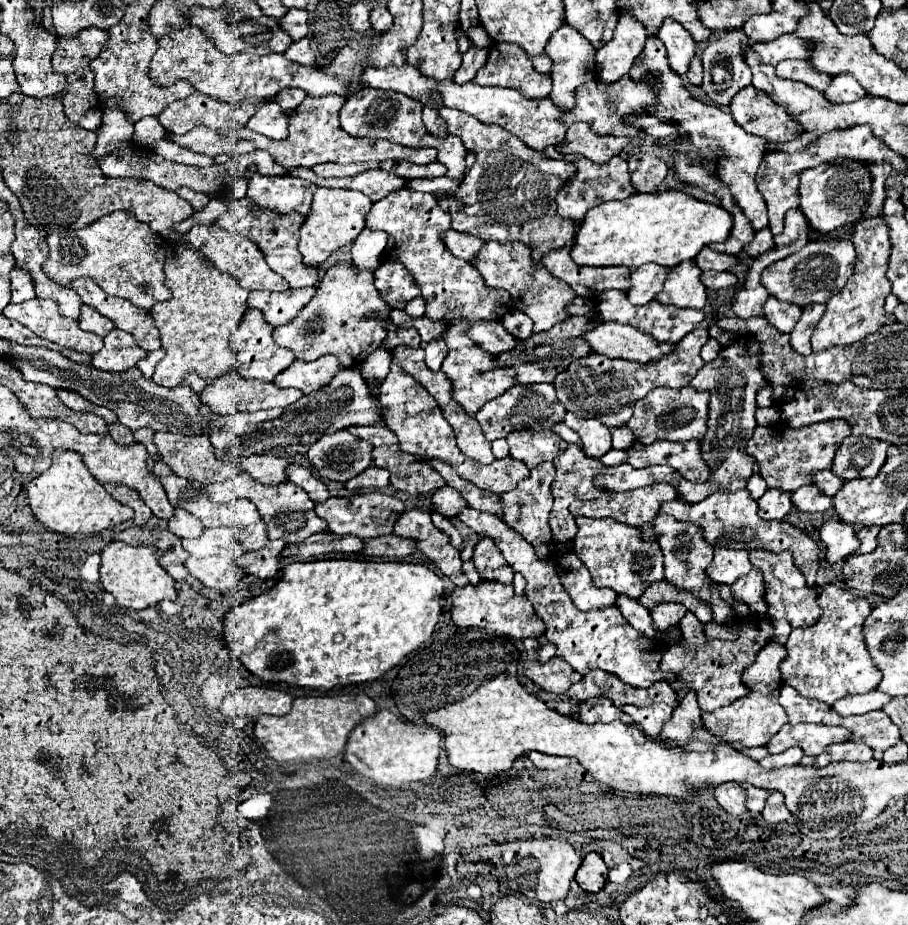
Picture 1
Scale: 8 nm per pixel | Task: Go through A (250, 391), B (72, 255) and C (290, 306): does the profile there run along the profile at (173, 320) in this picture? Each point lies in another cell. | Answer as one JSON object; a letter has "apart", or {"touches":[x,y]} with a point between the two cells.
{"A":{"touches":[219,376]},"B":{"touches":[164,280]},"C":{"touches":[245,302]}}

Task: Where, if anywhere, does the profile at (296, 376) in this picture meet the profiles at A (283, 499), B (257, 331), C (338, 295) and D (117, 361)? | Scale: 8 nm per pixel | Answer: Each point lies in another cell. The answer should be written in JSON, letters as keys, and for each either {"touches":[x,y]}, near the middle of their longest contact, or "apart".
{"A":"apart","B":{"touches":[283,370]},"C":{"touches":[322,356]},"D":"apart"}

